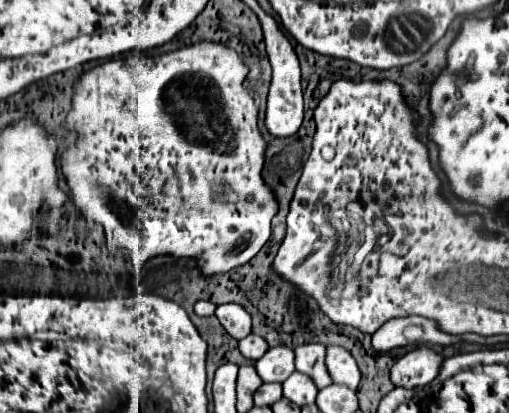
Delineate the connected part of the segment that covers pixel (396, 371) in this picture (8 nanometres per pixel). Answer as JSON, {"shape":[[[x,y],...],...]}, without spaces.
{"shape":[[[418,347],[404,357],[400,357],[390,369],[390,379],[396,387],[414,389],[428,385],[440,369],[442,357],[428,347]]]}

